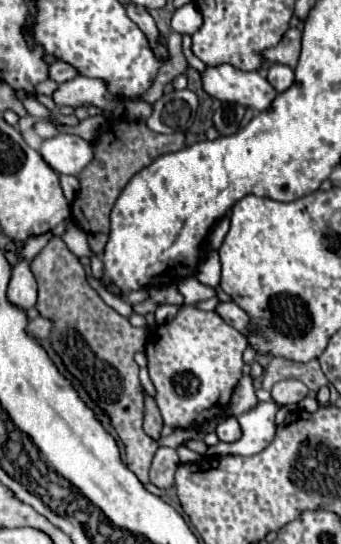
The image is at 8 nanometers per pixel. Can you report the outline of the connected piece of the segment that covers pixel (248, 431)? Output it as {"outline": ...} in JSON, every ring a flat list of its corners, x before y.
{"outline":[[259,401,253,409,239,415,237,421,241,425,241,439,235,443,218,443,209,446,206,457,215,455,255,455,263,451,271,439,275,437,275,415,279,411,279,405,275,401]]}

